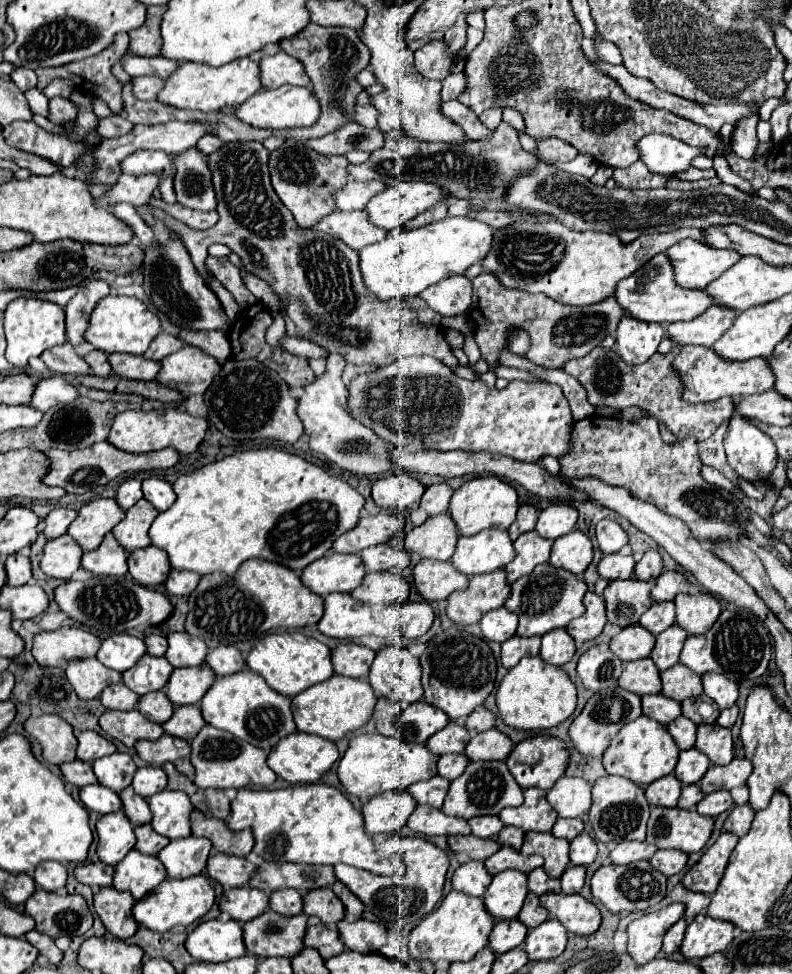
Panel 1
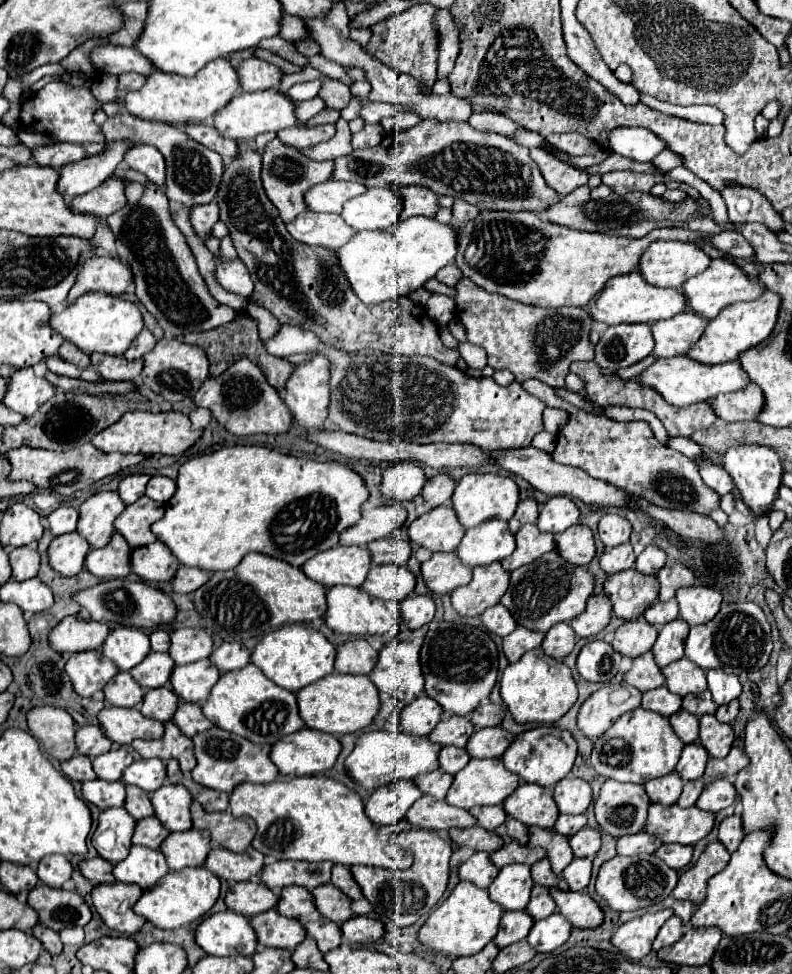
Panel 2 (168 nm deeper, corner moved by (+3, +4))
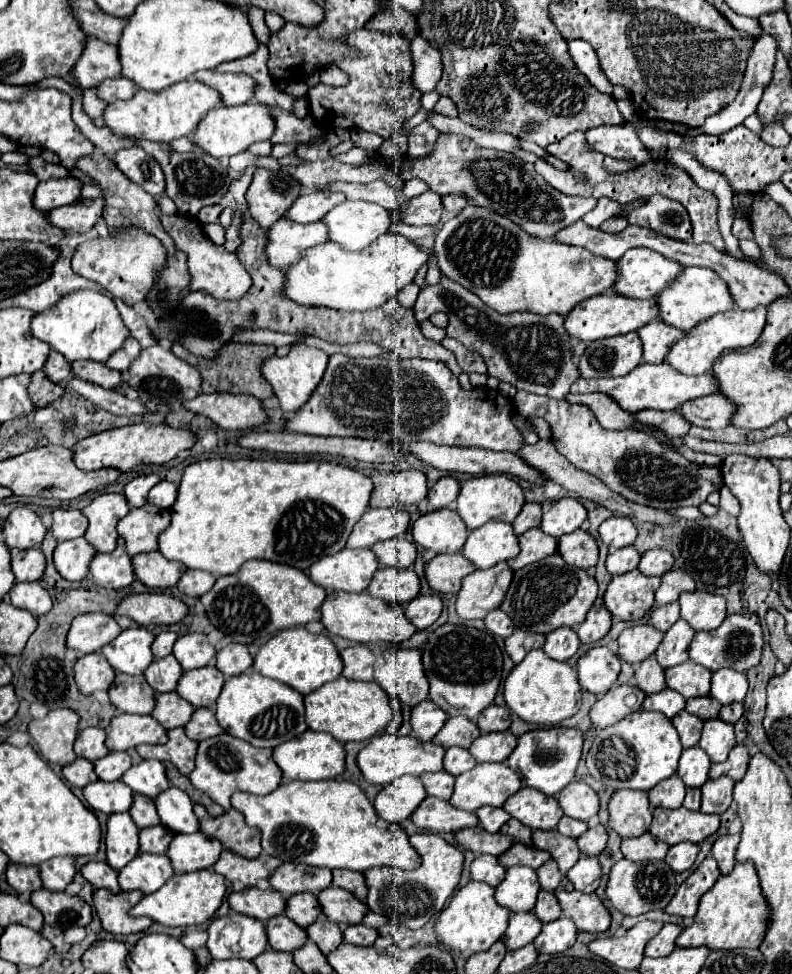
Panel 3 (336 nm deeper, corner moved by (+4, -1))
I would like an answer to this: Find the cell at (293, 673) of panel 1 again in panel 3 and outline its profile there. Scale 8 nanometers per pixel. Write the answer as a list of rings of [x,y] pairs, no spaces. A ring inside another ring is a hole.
[[[295,627],[295,629],[283,629],[275,637],[271,637],[255,655],[253,669],[265,677],[277,679],[301,695],[307,695],[321,685],[335,681],[341,675],[343,663],[337,653],[337,647],[327,635],[313,635],[305,627]]]

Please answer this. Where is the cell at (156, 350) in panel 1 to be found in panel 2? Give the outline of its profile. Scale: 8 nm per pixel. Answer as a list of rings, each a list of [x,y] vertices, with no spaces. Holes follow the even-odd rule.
[[[142,330],[136,338],[134,338],[134,344],[130,344],[130,348],[124,352],[124,358],[126,360],[138,360],[142,358],[146,352],[150,352],[156,344],[156,338],[148,332],[148,330]]]

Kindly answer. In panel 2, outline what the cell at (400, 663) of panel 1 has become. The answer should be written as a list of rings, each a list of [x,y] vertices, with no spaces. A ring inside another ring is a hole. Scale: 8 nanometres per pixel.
[[[388,642],[378,656],[378,664],[370,672],[370,680],[382,694],[410,704],[424,692],[424,676],[418,660],[420,648],[412,642]]]

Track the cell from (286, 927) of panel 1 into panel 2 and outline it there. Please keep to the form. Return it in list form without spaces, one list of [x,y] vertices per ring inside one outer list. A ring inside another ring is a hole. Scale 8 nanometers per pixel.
[[[276,908],[252,918],[252,928],[258,934],[258,942],[270,948],[294,950],[304,938],[306,930],[296,918],[286,918]]]

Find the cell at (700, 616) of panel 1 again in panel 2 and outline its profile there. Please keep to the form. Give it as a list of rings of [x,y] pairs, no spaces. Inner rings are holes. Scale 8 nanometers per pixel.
[[[686,586],[676,592],[676,600],[680,604],[680,618],[684,618],[690,626],[710,622],[722,604],[722,592],[712,586]]]

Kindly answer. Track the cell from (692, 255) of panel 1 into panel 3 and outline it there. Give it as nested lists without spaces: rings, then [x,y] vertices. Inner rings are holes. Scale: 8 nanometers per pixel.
[[[629,249],[625,253],[625,257],[621,257],[617,263],[619,277],[617,277],[617,283],[613,289],[625,297],[637,297],[637,299],[657,297],[665,287],[669,287],[683,273],[683,269],[685,267],[681,267],[681,263],[671,261],[651,249]]]

